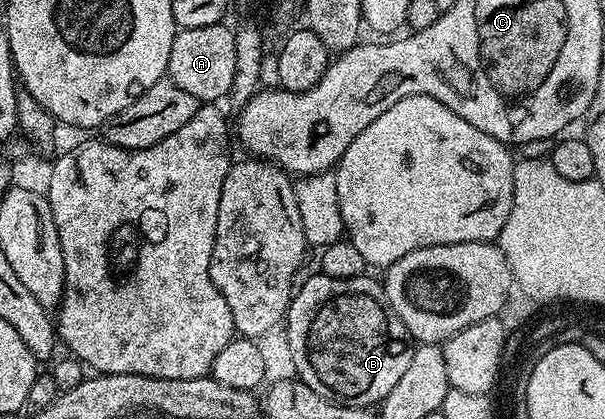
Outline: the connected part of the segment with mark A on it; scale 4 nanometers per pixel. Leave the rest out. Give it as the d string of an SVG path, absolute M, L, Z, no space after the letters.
M222 22L215 26L199 26L199 30L180 29L171 46L168 79L179 90L187 90L199 102L217 102L228 97L236 68L234 29Z

